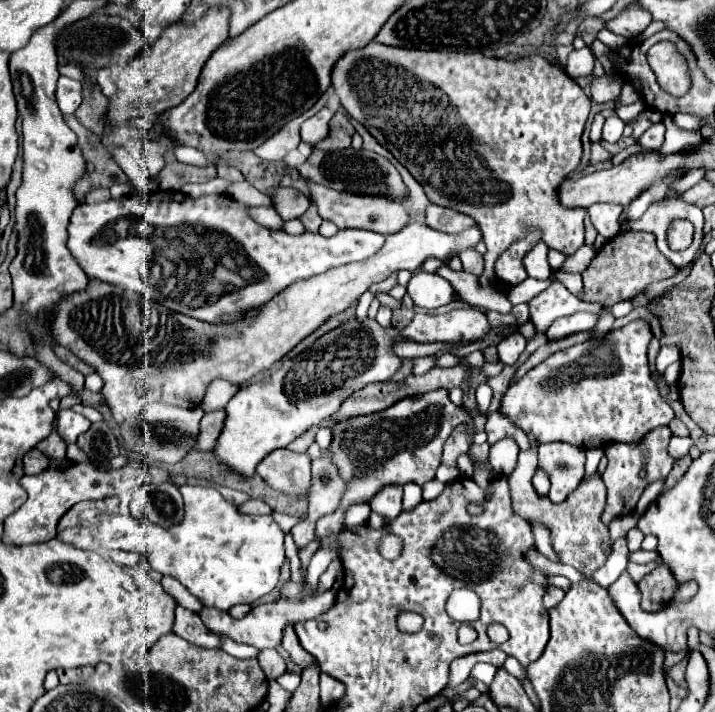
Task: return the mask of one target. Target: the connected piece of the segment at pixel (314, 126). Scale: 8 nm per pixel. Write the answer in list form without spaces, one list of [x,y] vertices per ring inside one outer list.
[[[324,107],[320,113],[310,117],[308,121],[304,121],[302,123],[302,131],[300,131],[302,141],[306,141],[310,145],[316,145],[318,141],[326,139],[326,135],[328,135],[328,121],[332,119],[332,115],[334,113]]]

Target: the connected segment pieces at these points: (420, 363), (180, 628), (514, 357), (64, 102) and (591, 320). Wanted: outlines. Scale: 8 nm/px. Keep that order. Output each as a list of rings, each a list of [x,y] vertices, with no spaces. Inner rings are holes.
[[[424,357],[424,359],[414,359],[414,375],[424,375],[428,373],[432,367],[436,367],[436,357]]]
[[[180,605],[176,607],[172,633],[176,633],[178,637],[182,637],[202,649],[220,649],[222,647],[220,637],[214,635],[212,631],[208,631],[208,627],[202,623],[202,619],[196,613],[192,613]]]
[[[519,332],[507,336],[497,346],[499,360],[504,364],[515,364],[526,345],[527,340]]]
[[[60,77],[56,99],[58,99],[58,107],[62,113],[74,113],[78,105],[82,103],[82,83],[70,77]]]
[[[576,313],[576,315],[570,315],[570,317],[560,317],[548,327],[546,335],[548,335],[550,341],[562,339],[562,337],[572,335],[572,333],[590,331],[596,325],[596,321],[598,321],[598,317],[594,317],[590,313]]]

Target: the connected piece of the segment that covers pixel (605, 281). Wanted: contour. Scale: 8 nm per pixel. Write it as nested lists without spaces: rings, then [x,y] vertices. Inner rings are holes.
[[[644,231],[618,233],[616,237],[608,239],[608,243],[600,249],[600,253],[582,271],[582,279],[584,279],[582,301],[602,303],[604,307],[610,307],[614,303],[632,299],[652,281],[668,279],[676,273],[678,273],[678,269],[668,259],[664,259],[660,255],[660,251],[656,247],[656,239],[652,233],[644,233]]]

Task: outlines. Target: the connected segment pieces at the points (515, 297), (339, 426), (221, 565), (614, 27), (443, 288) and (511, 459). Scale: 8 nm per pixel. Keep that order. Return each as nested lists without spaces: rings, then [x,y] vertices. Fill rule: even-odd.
[[[528,277],[526,281],[518,283],[516,287],[512,287],[508,291],[508,299],[512,305],[518,305],[518,303],[528,303],[532,297],[536,297],[538,293],[542,293],[548,285],[552,283],[552,277],[546,279],[546,281],[538,281],[538,279],[532,279]]]
[[[438,389],[426,395],[406,397],[390,409],[366,417],[336,421],[336,425],[332,425],[332,443],[326,451],[332,455],[340,477],[346,481],[346,491],[338,509],[316,521],[313,540],[298,552],[302,565],[308,567],[313,554],[321,547],[322,538],[338,535],[340,529],[344,529],[344,513],[350,505],[370,503],[384,485],[404,485],[412,481],[422,487],[426,481],[432,481],[442,459],[444,441],[458,423],[468,419],[468,413],[456,407],[444,389]]]
[[[182,485],[180,493],[184,497],[186,513],[184,521],[172,525],[172,529],[154,525],[148,519],[132,519],[128,523],[126,515],[106,518],[106,513],[102,513],[100,525],[90,525],[88,529],[94,541],[94,535],[98,535],[100,549],[107,553],[103,555],[100,549],[92,552],[112,561],[109,553],[113,550],[108,549],[134,551],[142,555],[136,567],[146,569],[154,581],[161,583],[162,575],[170,575],[196,595],[204,607],[216,607],[220,611],[228,611],[238,603],[254,603],[268,595],[278,585],[280,569],[286,561],[284,533],[276,521],[272,517],[240,513],[234,503],[226,501],[220,491],[212,487]]]
[[[632,1],[630,5],[626,5],[626,9],[614,17],[612,21],[604,23],[606,29],[610,29],[616,35],[624,35],[624,37],[636,37],[640,35],[648,25],[650,25],[650,17],[648,13],[644,13],[644,9],[640,9],[640,5],[636,5],[636,1]]]
[[[416,271],[408,285],[406,285],[408,295],[412,297],[414,305],[418,307],[442,307],[452,303],[454,299],[454,287],[440,275],[436,273],[424,273],[424,271]]]
[[[502,439],[492,445],[490,449],[490,463],[496,473],[512,473],[516,467],[516,457],[518,457],[518,445],[512,439]]]

